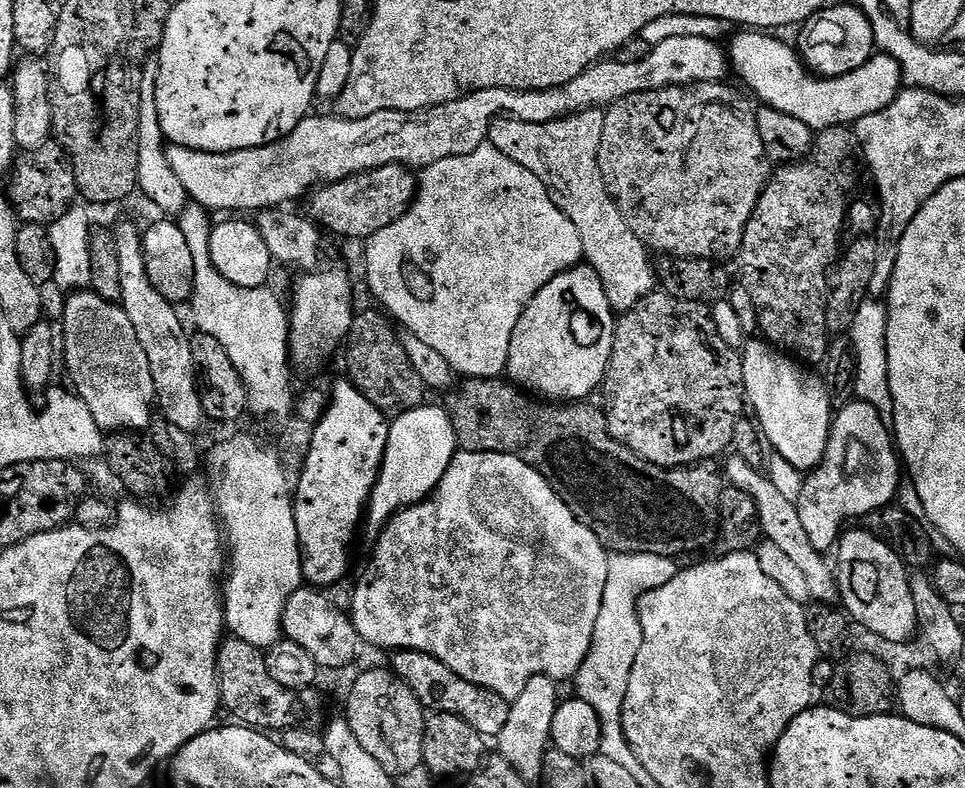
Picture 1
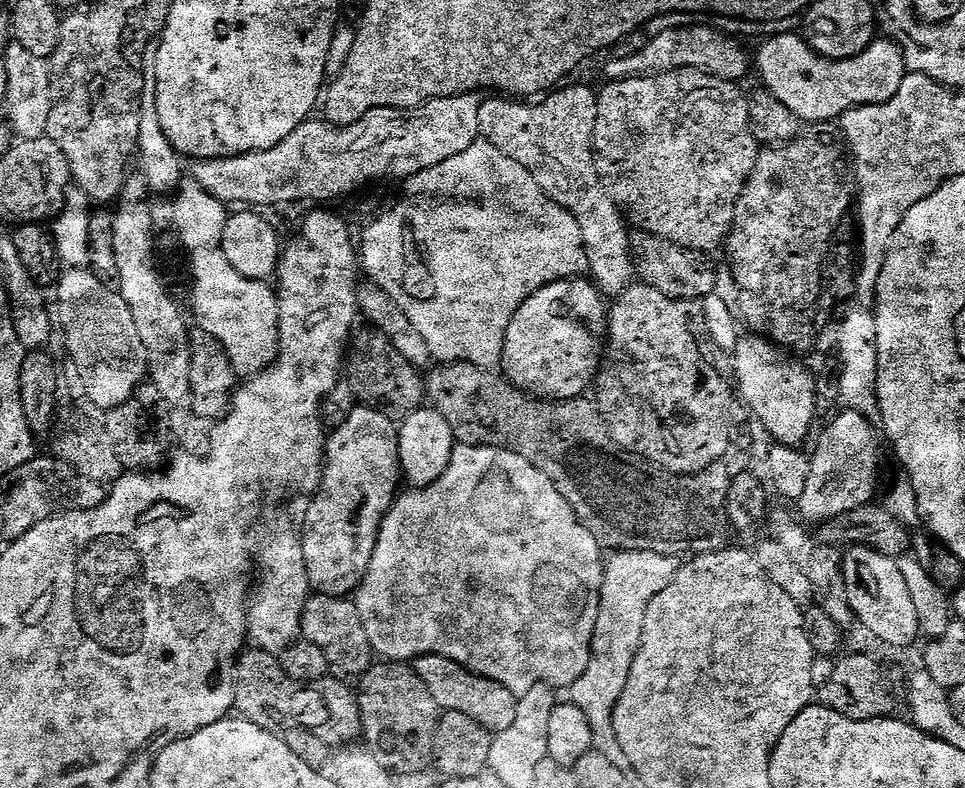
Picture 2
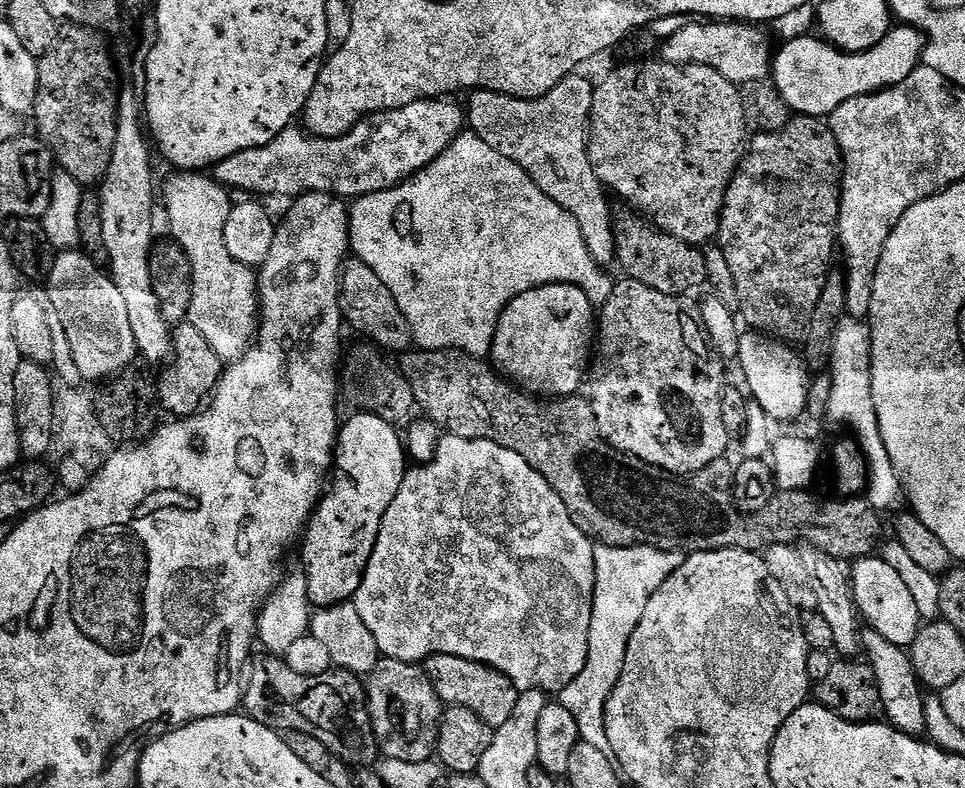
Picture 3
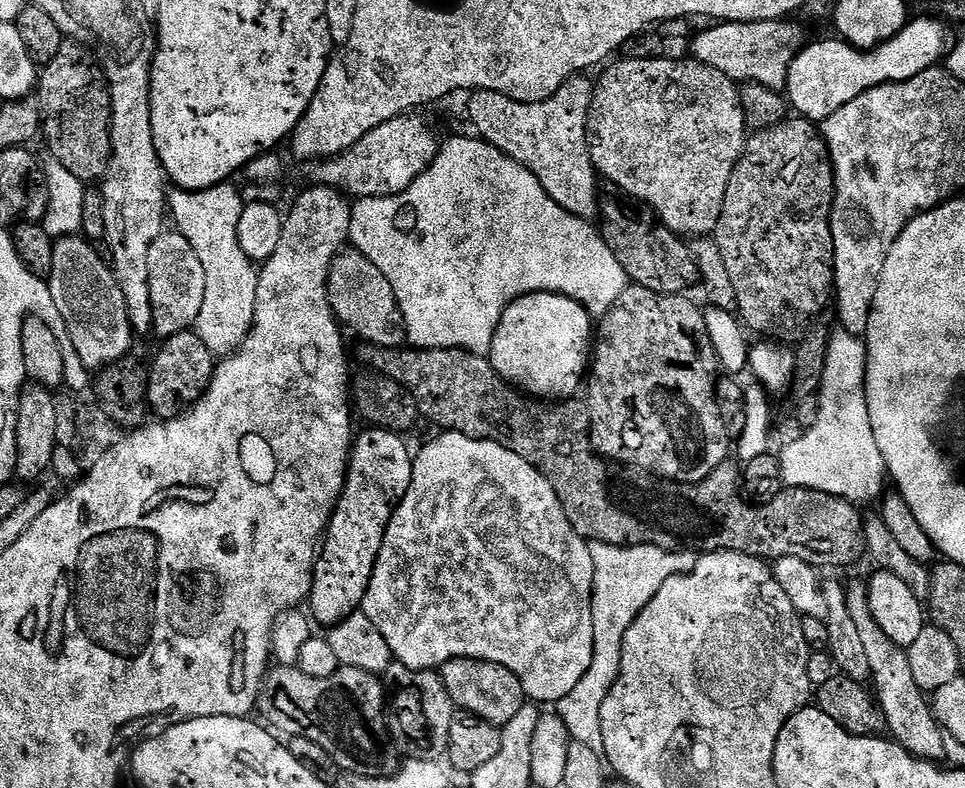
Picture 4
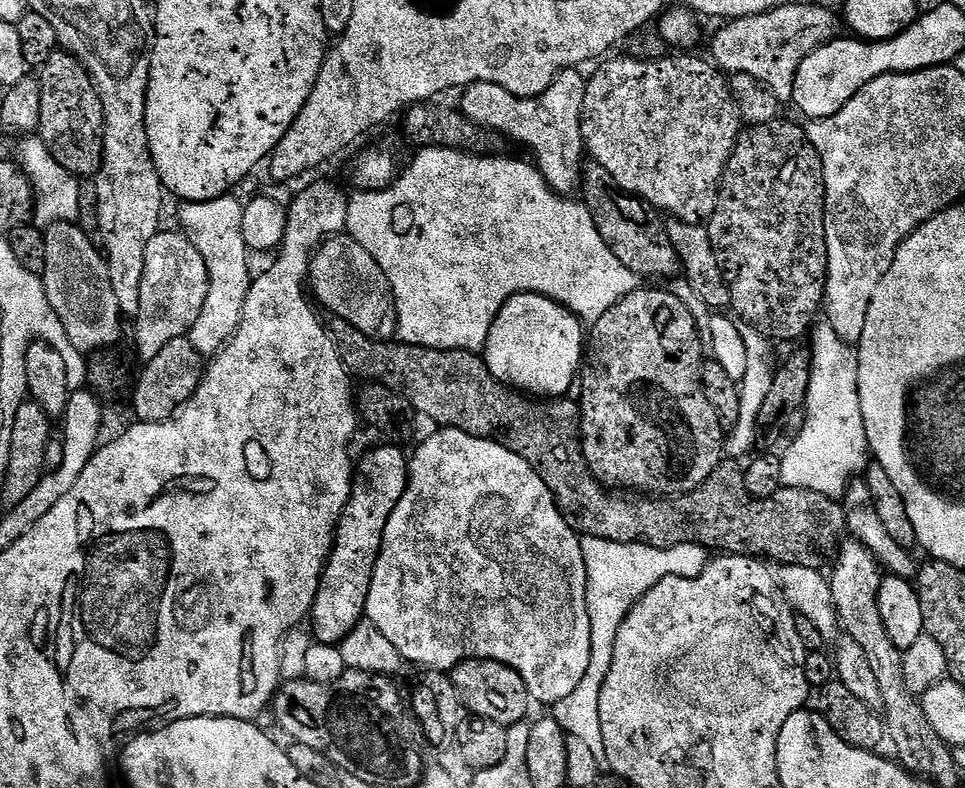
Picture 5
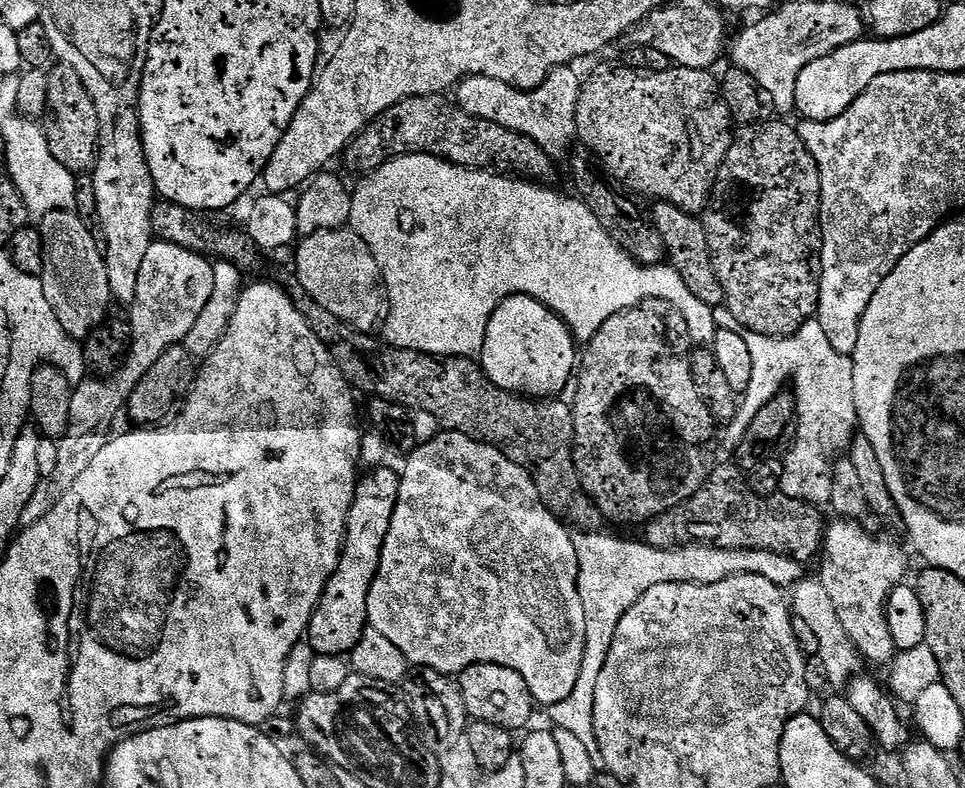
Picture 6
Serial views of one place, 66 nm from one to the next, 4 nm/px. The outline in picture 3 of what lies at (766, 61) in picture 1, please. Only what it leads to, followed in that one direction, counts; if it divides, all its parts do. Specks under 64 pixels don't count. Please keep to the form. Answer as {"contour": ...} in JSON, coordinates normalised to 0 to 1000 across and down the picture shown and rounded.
{"contour":[[[940,33],[925,34],[918,48],[914,48],[914,53],[910,53],[910,58],[901,66],[873,66],[857,51],[842,46],[825,46],[818,56],[809,61],[807,57],[800,77],[798,96],[822,143],[851,150],[861,148],[862,142],[873,135],[873,129],[890,122],[902,122],[905,117],[915,117],[917,112],[925,112],[927,107],[943,99],[946,89],[954,85],[960,55],[959,47],[950,37]]]}

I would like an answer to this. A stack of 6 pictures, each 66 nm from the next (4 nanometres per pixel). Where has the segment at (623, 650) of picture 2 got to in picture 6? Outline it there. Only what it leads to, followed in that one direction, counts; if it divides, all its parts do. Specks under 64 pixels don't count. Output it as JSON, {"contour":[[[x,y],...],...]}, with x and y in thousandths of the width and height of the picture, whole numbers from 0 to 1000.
{"contour":[[[598,674],[593,681],[595,688],[595,698],[599,706],[599,754],[603,759],[603,774],[607,774],[607,820],[605,821],[605,834],[603,835],[603,850],[601,852],[601,859],[599,865],[595,871],[595,876],[591,876],[591,883],[589,886],[582,886],[582,891],[571,895],[567,900],[568,909],[573,914],[573,920],[576,924],[588,926],[590,931],[596,931],[602,942],[607,945],[607,952],[611,952],[616,957],[620,956],[620,944],[618,942],[618,933],[616,931],[616,871],[620,871],[620,855],[624,855],[624,845],[628,845],[628,835],[632,830],[632,820],[636,815],[636,805],[640,799],[640,789],[645,789],[645,784],[649,779],[649,774],[653,774],[653,769],[657,769],[657,764],[661,764],[661,759],[665,759],[665,754],[669,754],[669,749],[674,749],[678,744],[683,741],[739,741],[740,739],[746,739],[752,735],[754,731],[763,731],[765,727],[777,726],[782,731],[789,731],[794,734],[798,739],[807,741],[809,744],[823,744],[831,734],[831,717],[828,711],[824,708],[818,708],[811,701],[795,701],[794,698],[775,698],[773,695],[744,695],[737,690],[727,690],[724,693],[706,693],[704,695],[676,695],[673,690],[666,688],[660,688],[658,690],[655,685],[641,685],[638,680],[626,680],[625,674],[620,675],[602,675]]]}

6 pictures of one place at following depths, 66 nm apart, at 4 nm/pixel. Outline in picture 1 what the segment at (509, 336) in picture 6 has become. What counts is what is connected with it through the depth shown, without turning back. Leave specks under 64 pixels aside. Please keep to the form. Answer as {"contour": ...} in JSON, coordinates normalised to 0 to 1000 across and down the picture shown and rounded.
{"contour":[[[602,332],[578,348],[553,373],[541,404],[537,404],[537,414],[533,414],[525,481],[572,510],[608,509],[609,501],[625,489],[636,439],[639,405],[632,378],[628,378],[624,353],[620,353],[608,334]]]}

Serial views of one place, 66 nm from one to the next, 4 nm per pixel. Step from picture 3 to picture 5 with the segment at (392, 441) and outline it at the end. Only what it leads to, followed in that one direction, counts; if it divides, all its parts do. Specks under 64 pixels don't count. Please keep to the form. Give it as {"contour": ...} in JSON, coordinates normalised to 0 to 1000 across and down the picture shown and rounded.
{"contour":[[[398,566],[372,580],[365,605],[365,626],[352,654],[344,702],[332,735],[332,747],[321,778],[321,802],[326,816],[351,819],[378,786],[377,770],[388,734],[388,718],[396,693],[400,662],[408,642],[421,627],[424,580],[415,566]]]}

